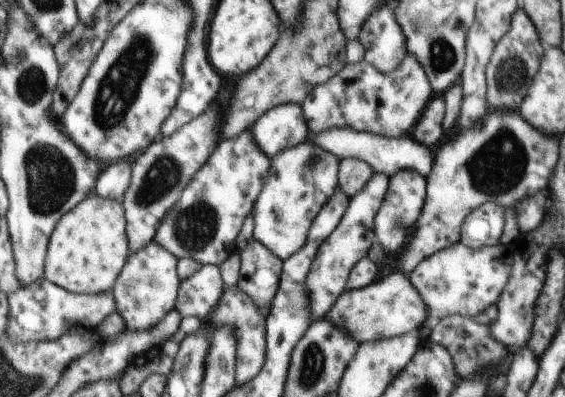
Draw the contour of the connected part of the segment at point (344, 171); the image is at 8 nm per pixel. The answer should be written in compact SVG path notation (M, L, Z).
M341 159L338 167L338 189L345 192L347 199L351 199L367 185L373 172L365 161Z

